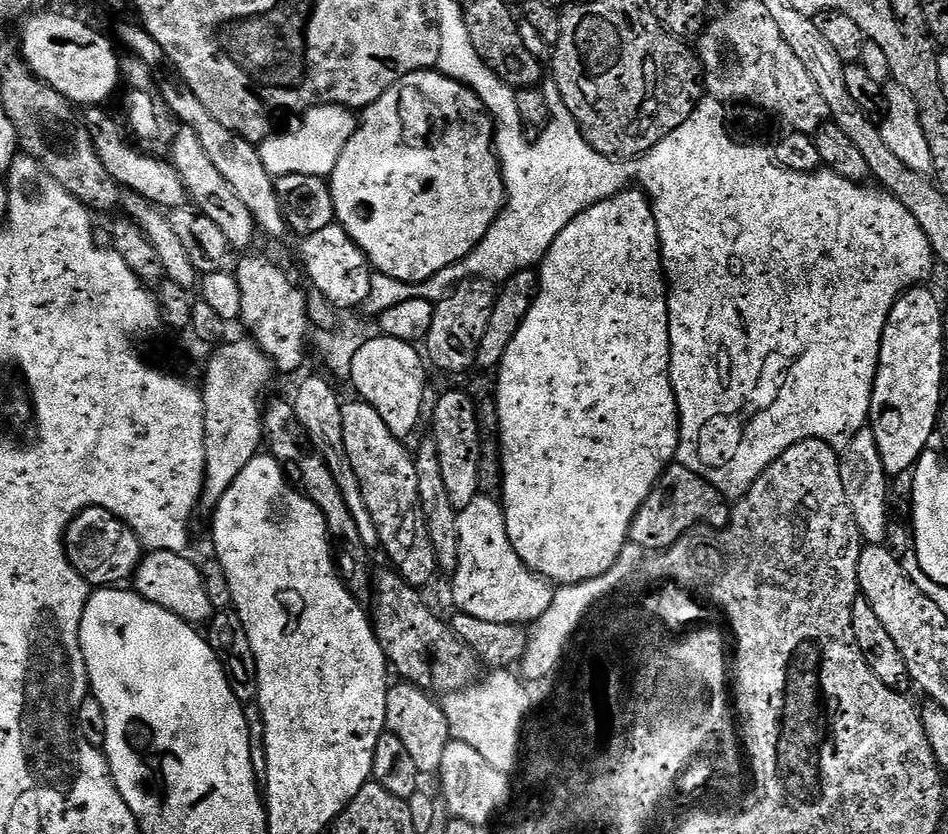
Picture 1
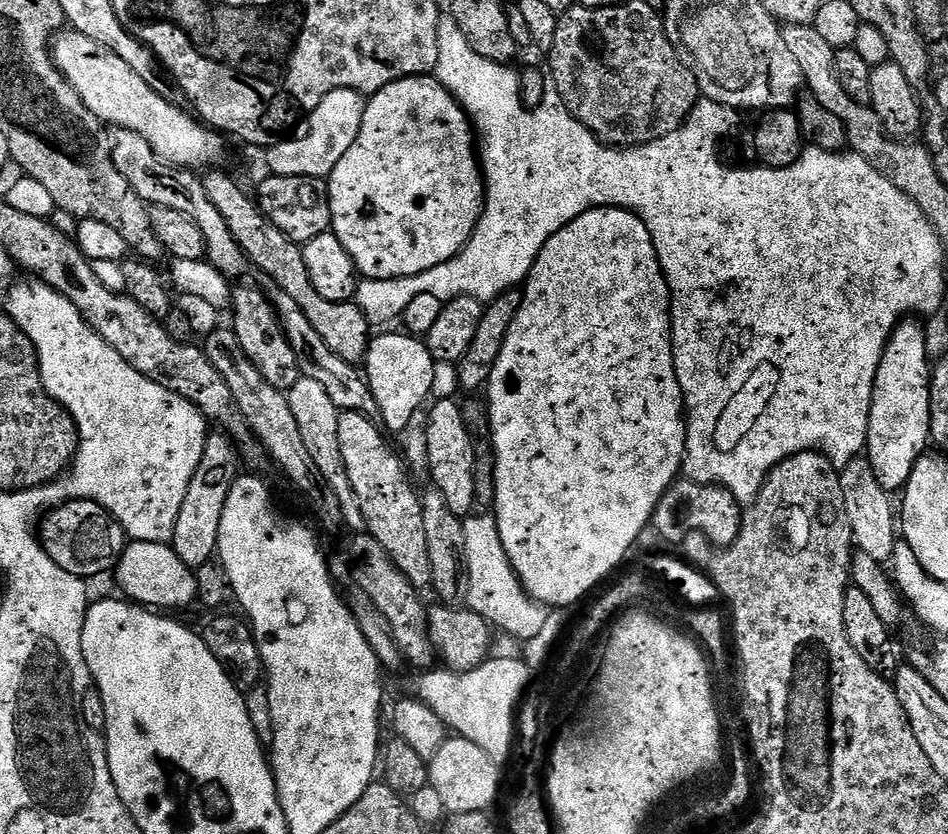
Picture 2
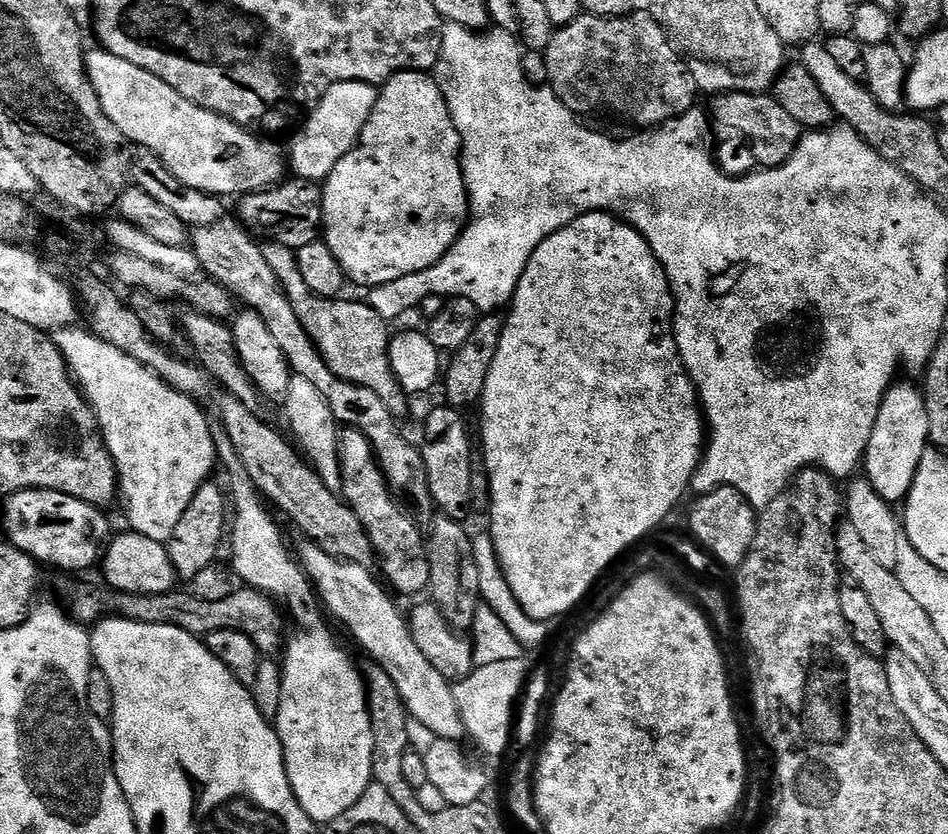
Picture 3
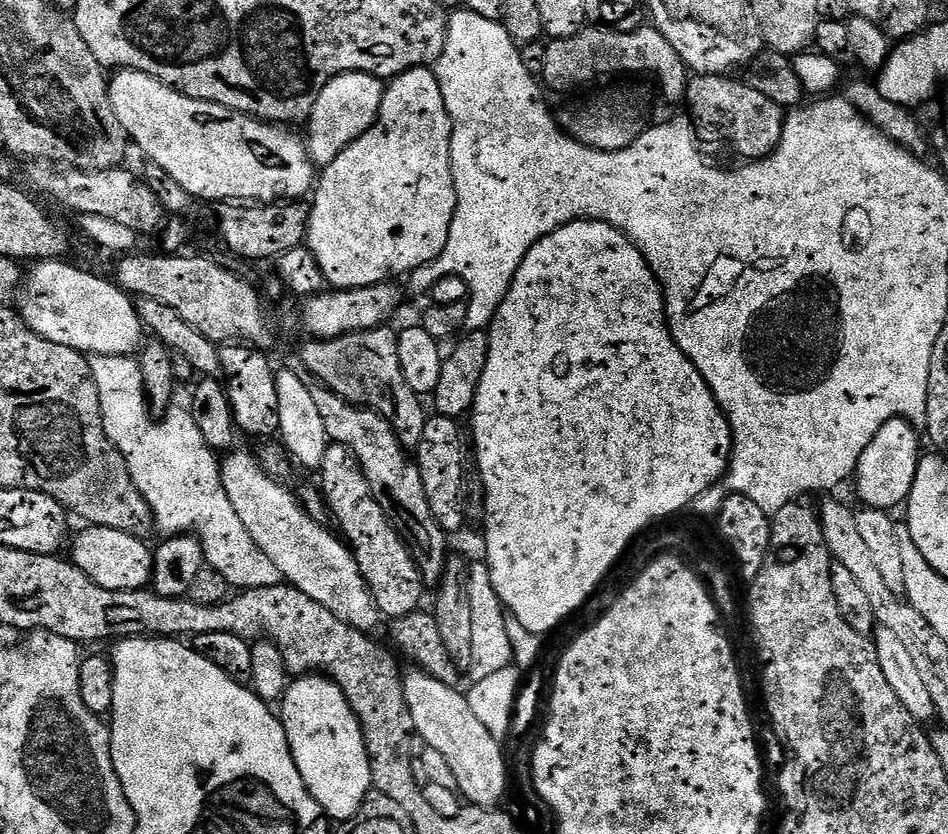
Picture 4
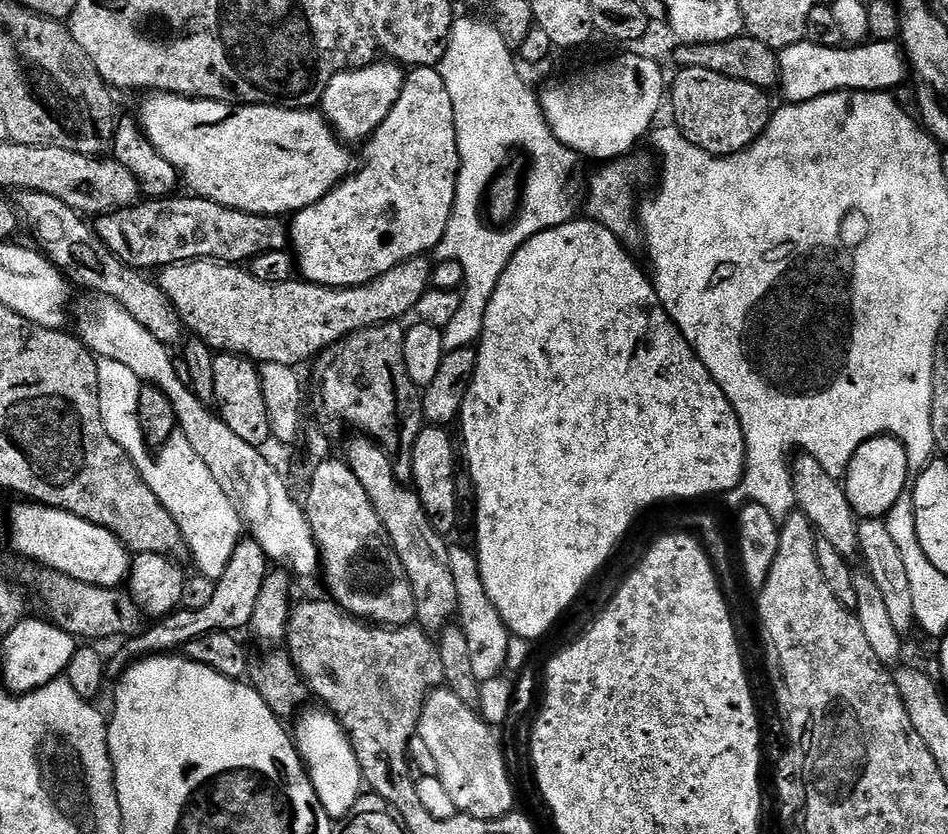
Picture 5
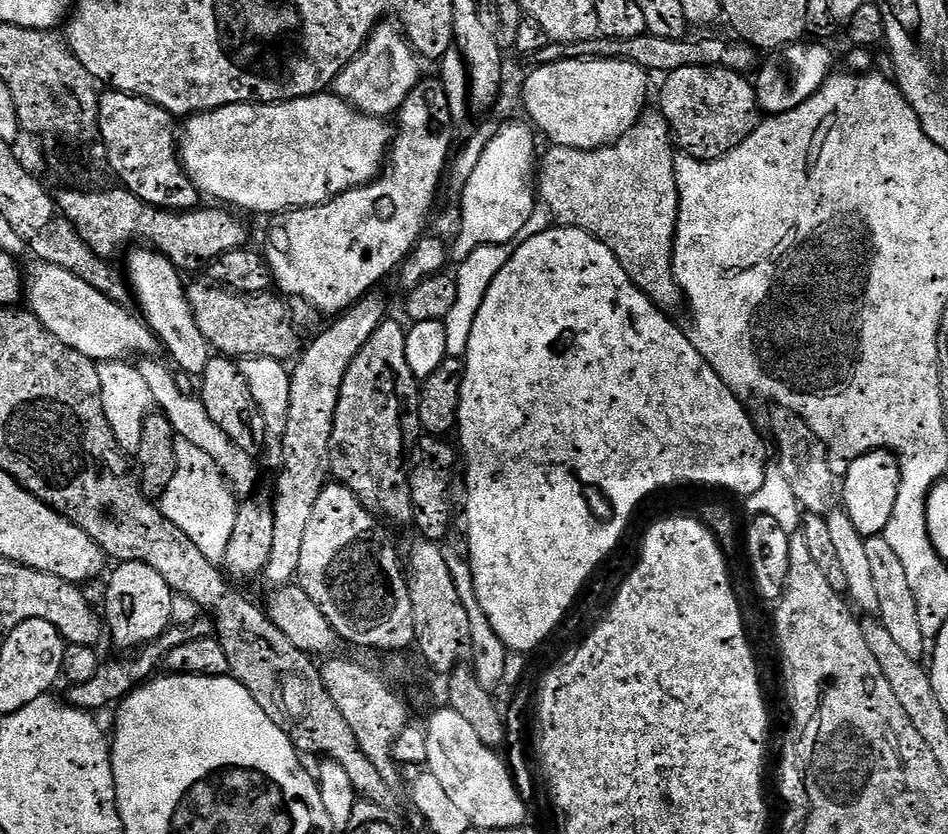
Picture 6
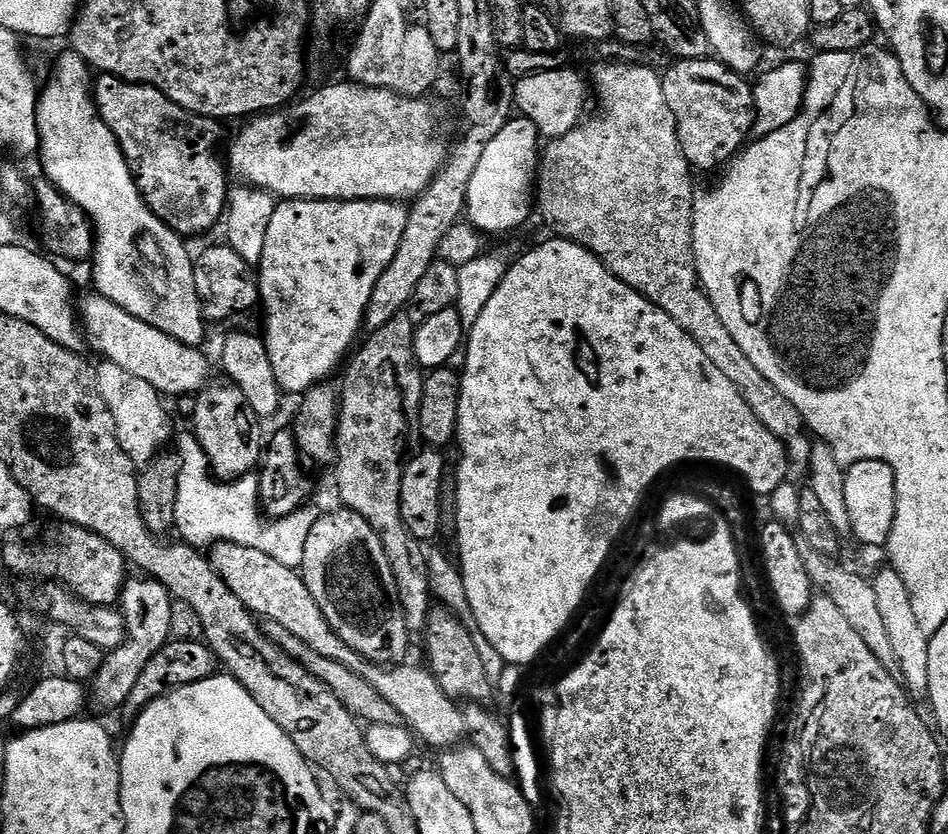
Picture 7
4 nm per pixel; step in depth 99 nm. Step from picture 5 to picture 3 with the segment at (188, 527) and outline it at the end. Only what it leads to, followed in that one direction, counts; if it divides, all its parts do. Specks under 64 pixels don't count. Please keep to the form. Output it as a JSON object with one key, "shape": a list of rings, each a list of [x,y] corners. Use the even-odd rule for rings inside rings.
{"shape":[[[69,326],[59,329],[54,336],[56,346],[68,363],[72,379],[96,415],[104,445],[116,464],[118,496],[122,504],[124,500],[127,527],[133,532],[143,532],[146,538],[154,538],[154,542],[164,544],[172,539],[176,522],[182,518],[182,514],[186,514],[186,506],[190,506],[194,494],[198,494],[203,484],[209,483],[211,476],[208,475],[212,467],[217,467],[216,447],[211,440],[213,425],[208,424],[209,417],[197,401],[183,396],[169,384],[163,384],[149,368],[142,367],[122,350],[81,328]]]}

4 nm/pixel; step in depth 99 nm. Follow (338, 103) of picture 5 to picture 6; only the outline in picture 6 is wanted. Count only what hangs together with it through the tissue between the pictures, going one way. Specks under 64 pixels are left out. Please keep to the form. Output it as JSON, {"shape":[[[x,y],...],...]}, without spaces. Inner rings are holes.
{"shape":[[[377,27],[373,31],[364,49],[338,74],[334,92],[359,112],[365,112],[368,116],[388,118],[391,117],[391,112],[392,115],[399,113],[410,90],[414,90],[414,86],[420,83],[422,60],[416,49],[395,27],[384,27]]]}

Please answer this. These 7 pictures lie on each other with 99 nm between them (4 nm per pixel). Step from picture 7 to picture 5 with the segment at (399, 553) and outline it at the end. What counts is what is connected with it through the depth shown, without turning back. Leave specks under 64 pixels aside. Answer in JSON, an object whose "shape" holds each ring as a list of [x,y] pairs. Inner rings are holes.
{"shape":[[[393,322],[356,332],[325,348],[314,367],[325,410],[387,450],[397,476],[408,482],[412,478],[414,438],[418,438],[426,421],[421,389],[410,378],[410,370],[406,370],[405,331],[403,323]]]}

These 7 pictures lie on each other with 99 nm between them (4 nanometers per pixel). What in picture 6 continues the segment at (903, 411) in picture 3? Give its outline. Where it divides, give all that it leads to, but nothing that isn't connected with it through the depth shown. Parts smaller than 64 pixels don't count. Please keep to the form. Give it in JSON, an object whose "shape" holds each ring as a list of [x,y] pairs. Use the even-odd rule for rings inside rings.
{"shape":[[[882,448],[862,454],[862,458],[854,458],[852,465],[842,473],[842,507],[850,522],[854,522],[858,534],[866,538],[889,531],[901,503],[900,492],[900,462],[893,452]]]}

